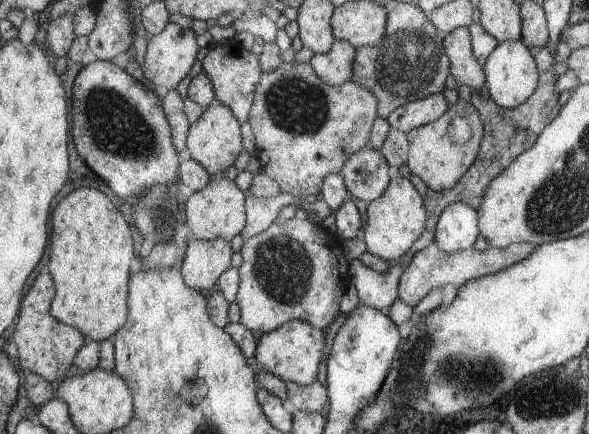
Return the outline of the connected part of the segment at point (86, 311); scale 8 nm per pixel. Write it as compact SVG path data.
M75 189L59 199L52 213L52 242L45 270L57 279L57 303L53 315L71 327L77 327L91 341L103 341L115 335L128 321L127 289L129 265L135 257L133 233L121 211L93 189Z

